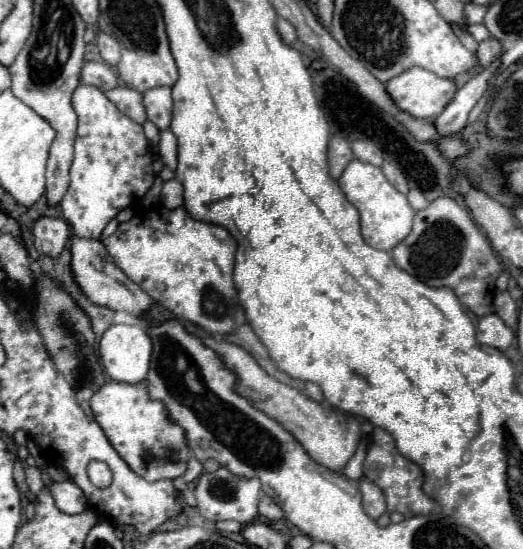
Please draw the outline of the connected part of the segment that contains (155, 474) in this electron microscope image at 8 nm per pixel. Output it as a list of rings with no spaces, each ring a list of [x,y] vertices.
[[[108,381],[92,395],[90,407],[96,423],[102,427],[116,453],[128,463],[128,467],[136,475],[140,475],[146,481],[176,479],[184,475],[190,459],[186,433],[176,421],[170,419],[162,401],[150,399],[146,381],[134,385]]]

